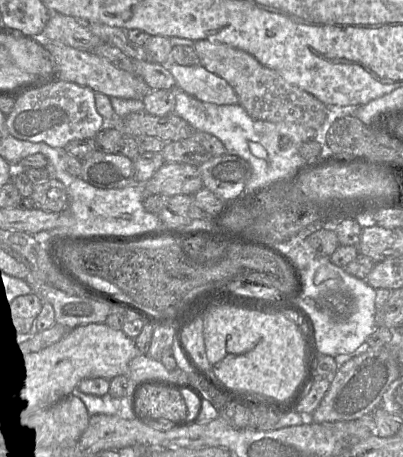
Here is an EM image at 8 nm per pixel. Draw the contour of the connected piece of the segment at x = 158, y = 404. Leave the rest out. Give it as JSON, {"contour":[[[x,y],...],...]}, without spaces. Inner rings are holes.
{"contour":[[[162,385],[144,386],[137,394],[138,413],[172,421],[187,420],[187,407],[180,391]]]}

